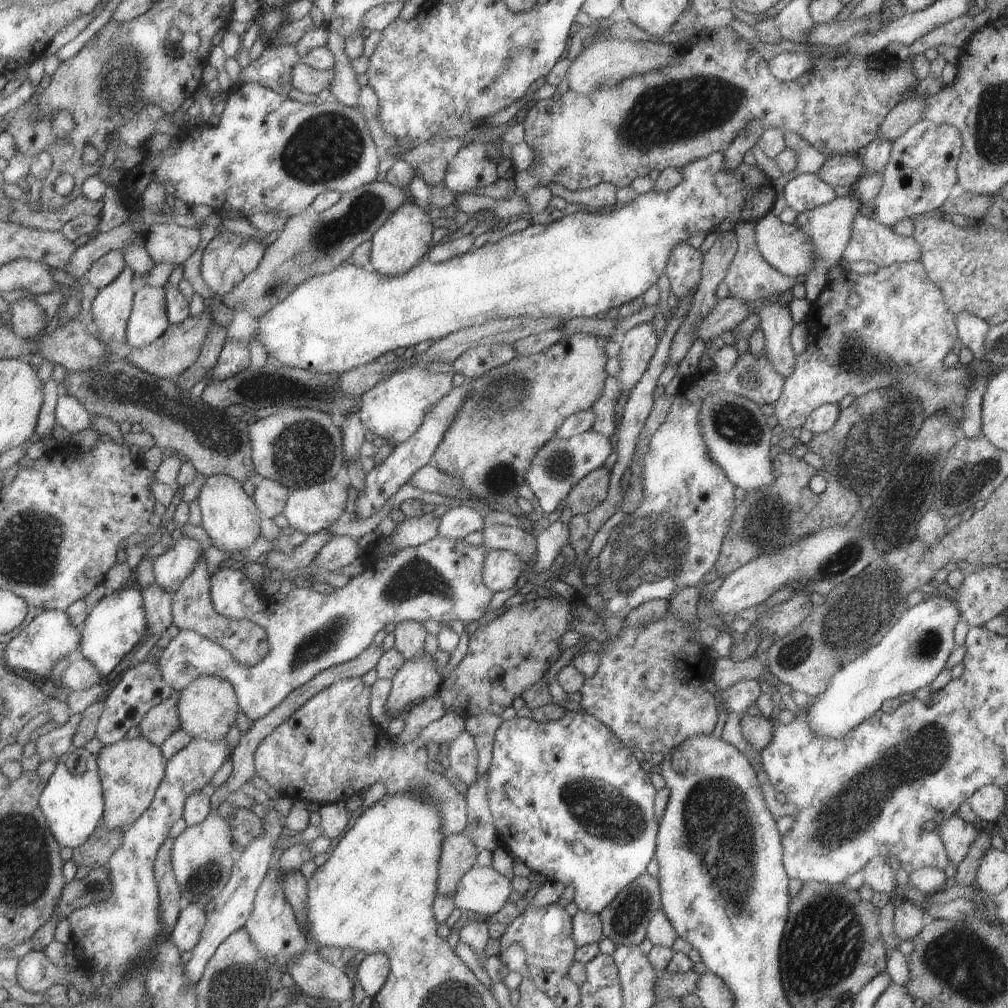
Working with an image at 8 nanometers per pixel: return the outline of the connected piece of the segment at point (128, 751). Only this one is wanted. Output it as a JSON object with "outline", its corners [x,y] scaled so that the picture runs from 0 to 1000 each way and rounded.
{"outline":[[[140,730],[129,734],[122,732],[112,738],[103,739],[95,749],[95,758],[103,794],[100,816],[106,823],[123,822],[134,815],[152,794],[165,759],[160,742]]]}

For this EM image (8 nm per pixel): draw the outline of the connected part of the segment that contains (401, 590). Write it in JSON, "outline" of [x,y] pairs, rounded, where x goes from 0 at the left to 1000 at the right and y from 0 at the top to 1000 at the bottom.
{"outline":[[[390,524],[388,530],[384,533],[376,533],[375,537],[371,540],[371,542],[365,542],[365,546],[361,548],[363,561],[361,566],[358,569],[352,571],[352,573],[348,573],[340,583],[330,584],[328,589],[317,589],[311,585],[311,583],[296,583],[291,582],[283,591],[283,595],[277,599],[277,597],[272,596],[268,591],[263,590],[260,586],[253,585],[253,581],[251,581],[251,577],[247,573],[245,573],[244,568],[239,566],[239,563],[235,563],[232,561],[221,561],[212,566],[207,573],[207,587],[208,594],[212,604],[223,613],[229,615],[246,615],[251,619],[255,619],[261,623],[262,628],[265,633],[265,649],[255,657],[255,659],[251,659],[250,661],[245,661],[245,659],[237,659],[237,657],[233,657],[233,653],[229,651],[229,649],[225,648],[224,645],[217,641],[217,639],[213,637],[209,637],[206,633],[199,631],[191,626],[187,625],[179,625],[174,632],[170,633],[167,637],[166,641],[161,645],[160,650],[158,651],[156,662],[158,664],[158,669],[160,673],[170,681],[172,686],[178,687],[182,685],[186,679],[189,679],[190,675],[193,675],[195,671],[212,671],[213,673],[218,673],[219,675],[224,675],[229,681],[232,683],[233,690],[235,692],[236,700],[241,705],[241,708],[245,711],[247,716],[253,716],[253,714],[257,714],[259,710],[263,710],[265,706],[267,706],[270,702],[273,702],[279,693],[283,692],[285,688],[287,688],[293,683],[299,681],[305,675],[309,675],[311,671],[316,669],[319,665],[328,663],[329,661],[334,661],[335,659],[344,657],[349,653],[352,653],[357,647],[360,647],[364,641],[366,641],[369,637],[368,634],[370,630],[375,625],[378,625],[383,618],[388,617],[388,619],[394,619],[395,617],[400,617],[401,615],[411,615],[412,617],[423,617],[424,615],[432,615],[437,620],[443,620],[447,615],[455,615],[459,617],[459,619],[466,619],[467,617],[473,615],[477,615],[477,611],[483,605],[485,605],[484,600],[487,595],[487,591],[489,591],[489,587],[479,579],[477,565],[479,565],[479,556],[481,556],[481,552],[483,552],[483,545],[478,542],[469,542],[467,540],[463,540],[459,534],[439,534],[439,532],[432,532],[423,538],[419,538],[416,542],[404,542],[402,544],[398,544],[398,546],[394,546],[394,548],[390,548],[390,550],[384,550],[384,552],[380,553],[380,544],[382,544],[382,538],[388,534],[392,530],[392,524]]]}

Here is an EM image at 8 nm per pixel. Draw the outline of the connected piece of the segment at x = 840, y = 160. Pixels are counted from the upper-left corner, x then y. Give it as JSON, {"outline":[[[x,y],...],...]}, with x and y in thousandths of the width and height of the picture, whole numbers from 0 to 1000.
{"outline":[[[838,152],[823,154],[810,173],[813,175],[813,179],[820,181],[820,183],[824,184],[824,187],[841,185],[845,188],[857,171],[858,167],[854,163],[851,152]]]}

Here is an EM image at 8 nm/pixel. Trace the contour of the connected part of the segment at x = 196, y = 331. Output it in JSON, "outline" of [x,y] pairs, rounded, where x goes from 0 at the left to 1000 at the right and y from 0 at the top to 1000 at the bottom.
{"outline":[[[202,300],[202,307],[197,313],[188,313],[182,319],[178,321],[168,321],[166,325],[146,343],[138,345],[130,344],[125,356],[138,367],[146,369],[148,373],[154,373],[154,375],[170,376],[179,372],[185,365],[188,365],[193,355],[197,353],[197,348],[207,323],[211,319],[211,313],[209,313],[209,308],[207,308],[207,302]]]}

